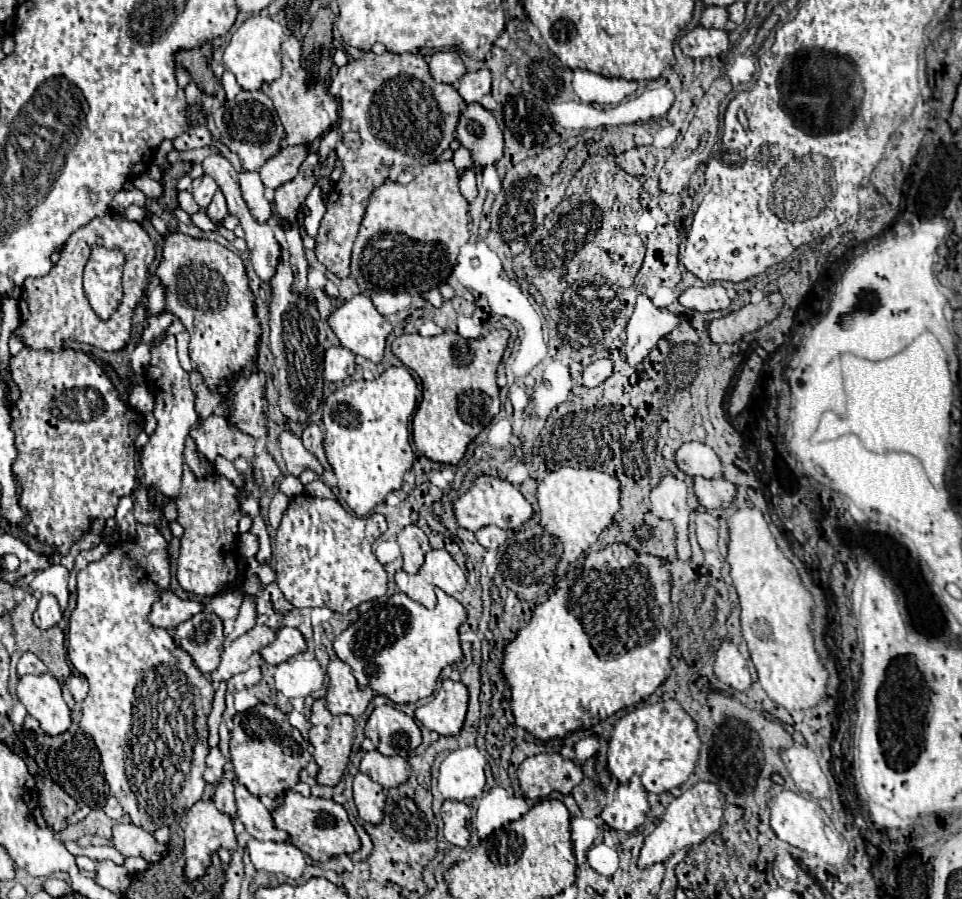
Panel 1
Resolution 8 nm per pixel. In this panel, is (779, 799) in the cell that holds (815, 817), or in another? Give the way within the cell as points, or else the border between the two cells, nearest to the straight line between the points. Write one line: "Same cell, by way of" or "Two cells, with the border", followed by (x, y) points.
Same cell, by way of (796, 816)

